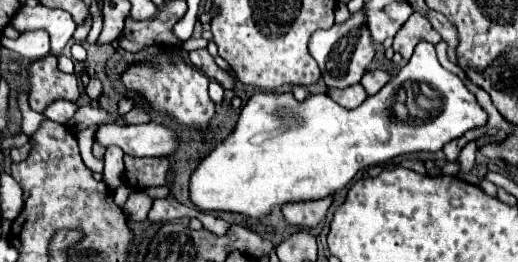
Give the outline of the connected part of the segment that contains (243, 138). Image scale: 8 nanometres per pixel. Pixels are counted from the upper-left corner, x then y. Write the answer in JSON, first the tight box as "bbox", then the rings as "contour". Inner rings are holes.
{"bbox":[190,42,488,218],"contour":[[[420,42],[410,62],[382,88],[356,110],[336,104],[330,96],[316,94],[300,104],[288,94],[254,94],[242,108],[236,130],[218,144],[208,158],[200,162],[190,178],[190,198],[200,210],[238,212],[250,218],[266,216],[272,208],[298,200],[320,200],[334,194],[358,174],[358,170],[382,164],[400,154],[438,152],[450,140],[464,136],[468,130],[486,126],[488,114],[478,104],[474,92],[466,88],[462,78],[440,66],[434,46]],[[400,92],[406,92],[404,106],[394,106]]]}

